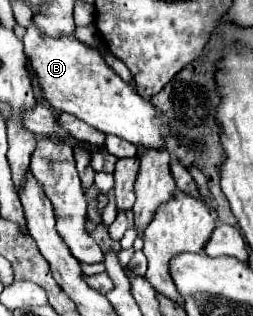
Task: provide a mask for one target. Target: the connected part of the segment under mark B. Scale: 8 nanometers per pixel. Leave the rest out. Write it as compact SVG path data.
M32 22L28 28L26 28L26 34L24 34L24 54L30 62L30 68L36 76L36 82L38 82L38 88L42 92L42 98L58 112L66 112L66 114L72 114L76 116L78 120L86 122L88 126L100 130L102 134L116 134L136 146L146 146L146 148L154 148L154 150L160 150L160 148L166 148L164 146L164 140L162 140L162 134L166 132L172 132L176 134L174 130L170 128L164 128L160 124L160 118L158 118L158 110L148 102L144 100L130 84L126 84L102 58L102 54L96 50L96 48L90 48L86 44L82 44L80 40L76 40L74 36L68 36L68 34L62 34L62 36L46 36L42 34L36 24Z

